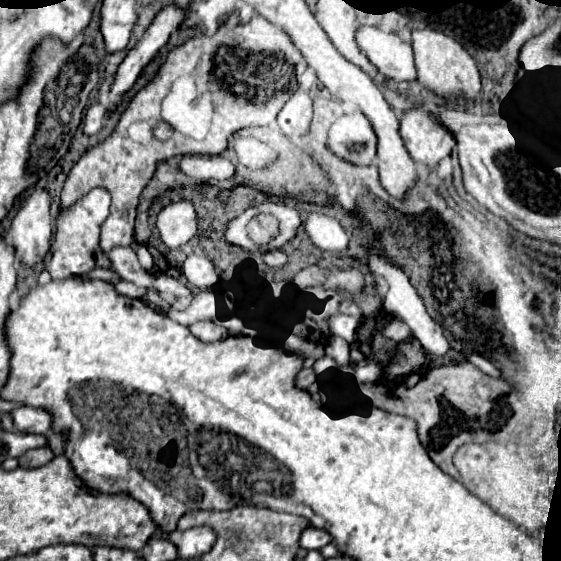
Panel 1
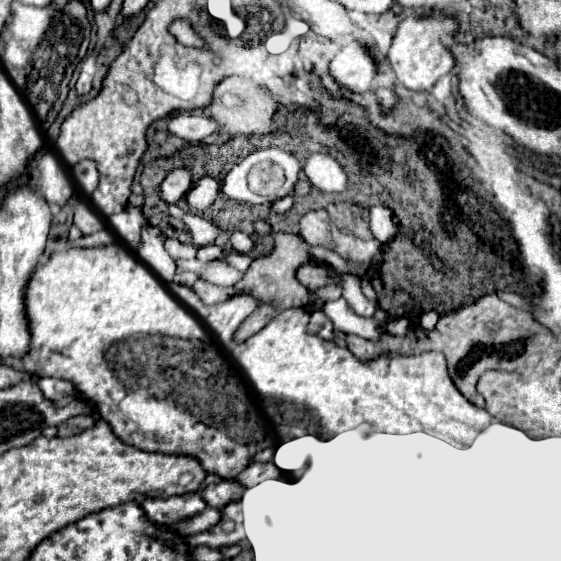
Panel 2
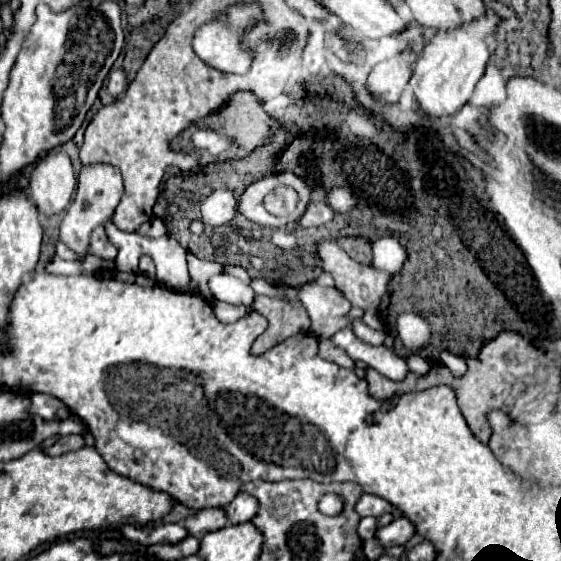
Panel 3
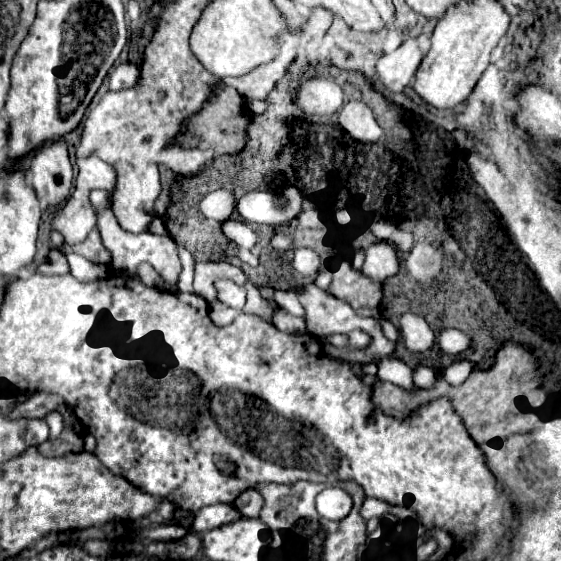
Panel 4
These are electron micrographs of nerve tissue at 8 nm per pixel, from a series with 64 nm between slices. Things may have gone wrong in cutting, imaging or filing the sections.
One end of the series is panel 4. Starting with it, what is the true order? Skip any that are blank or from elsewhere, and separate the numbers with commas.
4, 3, 2, 1

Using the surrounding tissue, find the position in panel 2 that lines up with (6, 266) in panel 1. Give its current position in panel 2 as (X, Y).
(37, 229)

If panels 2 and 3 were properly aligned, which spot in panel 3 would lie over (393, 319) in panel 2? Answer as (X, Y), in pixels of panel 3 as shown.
(403, 347)

